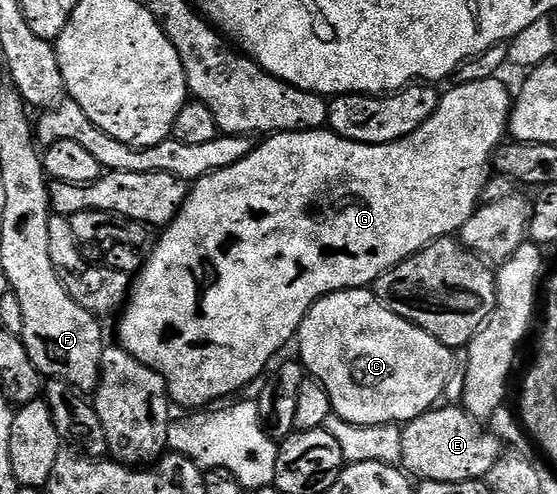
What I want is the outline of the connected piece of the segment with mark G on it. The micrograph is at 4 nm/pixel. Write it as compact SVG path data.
M497 78L486 82L457 83L456 88L441 95L440 104L432 117L422 122L422 126L418 126L414 134L389 144L359 144L356 140L347 140L331 130L278 132L269 135L265 144L257 143L251 154L242 158L242 162L234 162L234 166L226 166L226 170L212 172L195 181L189 187L188 197L184 199L176 217L159 233L160 241L157 244L155 241L154 247L147 253L144 266L131 285L128 303L118 316L119 347L134 354L138 362L153 368L164 380L171 403L181 404L184 410L204 410L217 402L235 397L236 391L239 393L252 380L263 377L269 365L277 359L275 356L291 340L293 343L306 314L323 296L375 285L379 276L410 259L415 252L421 252L429 244L459 233L461 226L476 213L482 203L484 187L494 172L492 158L496 149L505 143L508 120L512 117L514 96L511 91L508 93L508 88L502 81L503 79Z

